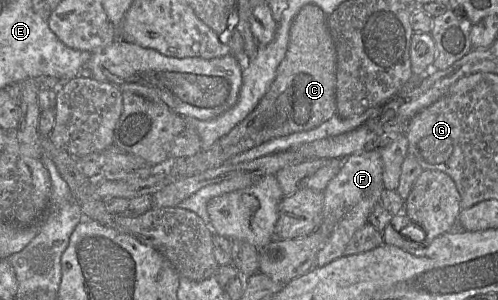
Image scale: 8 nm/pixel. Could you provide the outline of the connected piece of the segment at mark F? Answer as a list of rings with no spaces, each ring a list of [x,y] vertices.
[[[380,150],[368,151],[347,157],[339,172],[328,182],[323,190],[323,217],[331,214],[337,207],[345,208],[345,215],[339,221],[326,245],[318,252],[316,267],[324,266],[344,255],[344,251],[352,236],[368,223],[368,217],[379,204],[383,186],[383,162]]]

